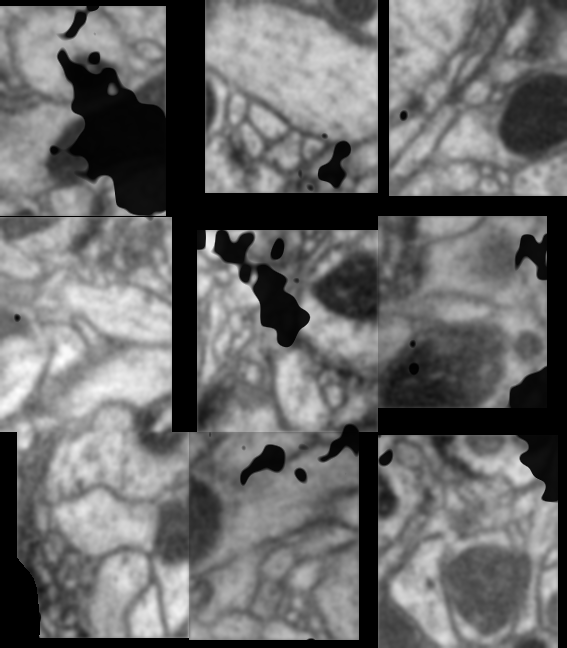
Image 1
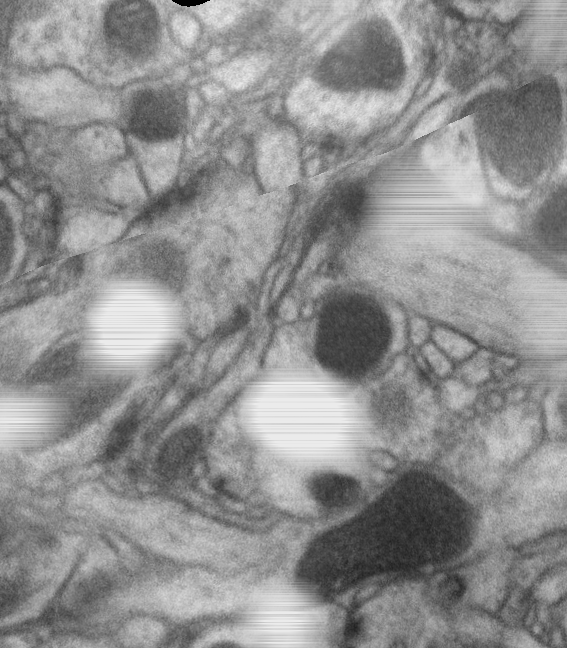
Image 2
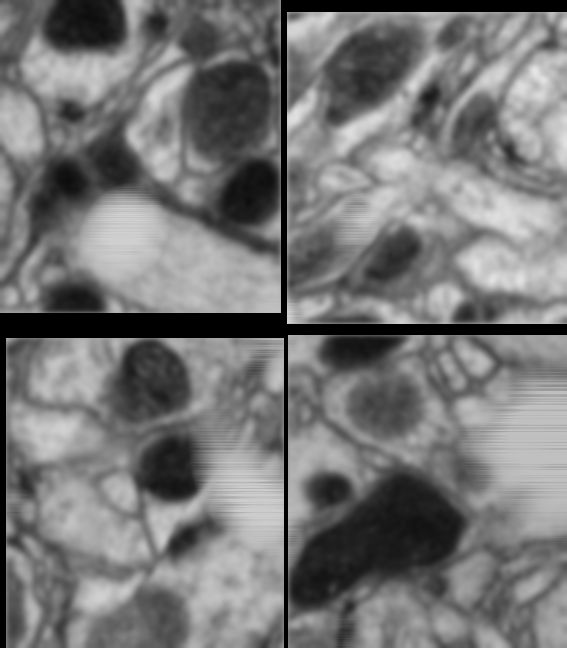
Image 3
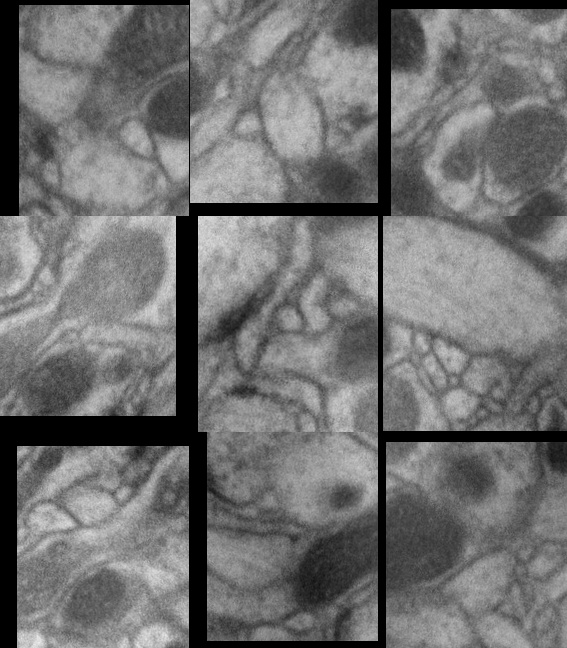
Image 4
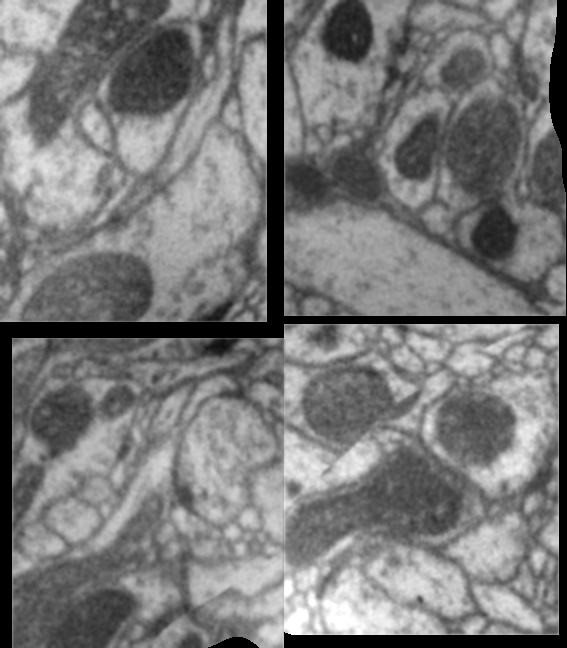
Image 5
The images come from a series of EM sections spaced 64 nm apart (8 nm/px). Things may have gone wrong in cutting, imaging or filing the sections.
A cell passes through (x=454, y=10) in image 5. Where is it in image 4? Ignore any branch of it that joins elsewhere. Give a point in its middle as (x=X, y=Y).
(x=470, y=27)

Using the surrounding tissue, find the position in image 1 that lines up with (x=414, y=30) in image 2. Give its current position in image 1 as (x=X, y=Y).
(x=405, y=466)

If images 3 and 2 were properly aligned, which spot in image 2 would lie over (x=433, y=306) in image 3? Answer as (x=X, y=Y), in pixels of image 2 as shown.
(x=133, y=639)

